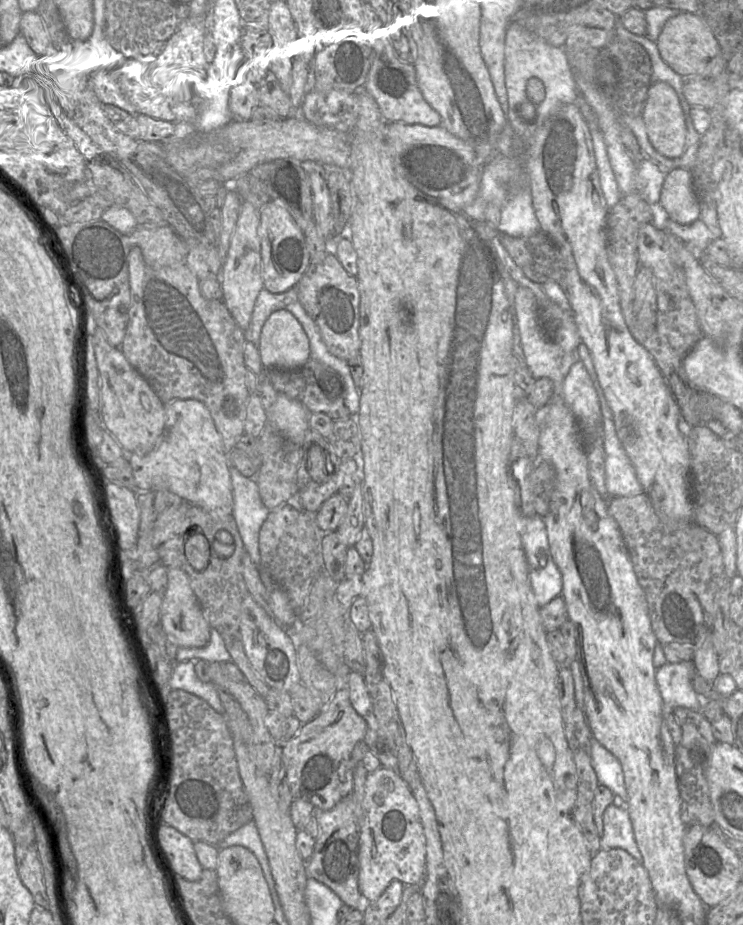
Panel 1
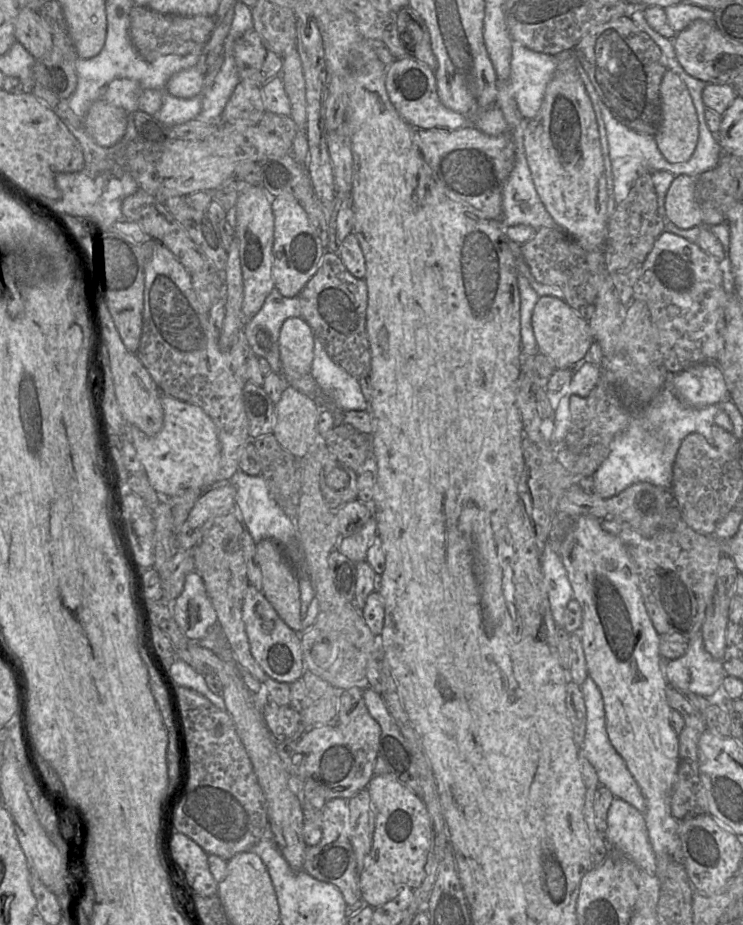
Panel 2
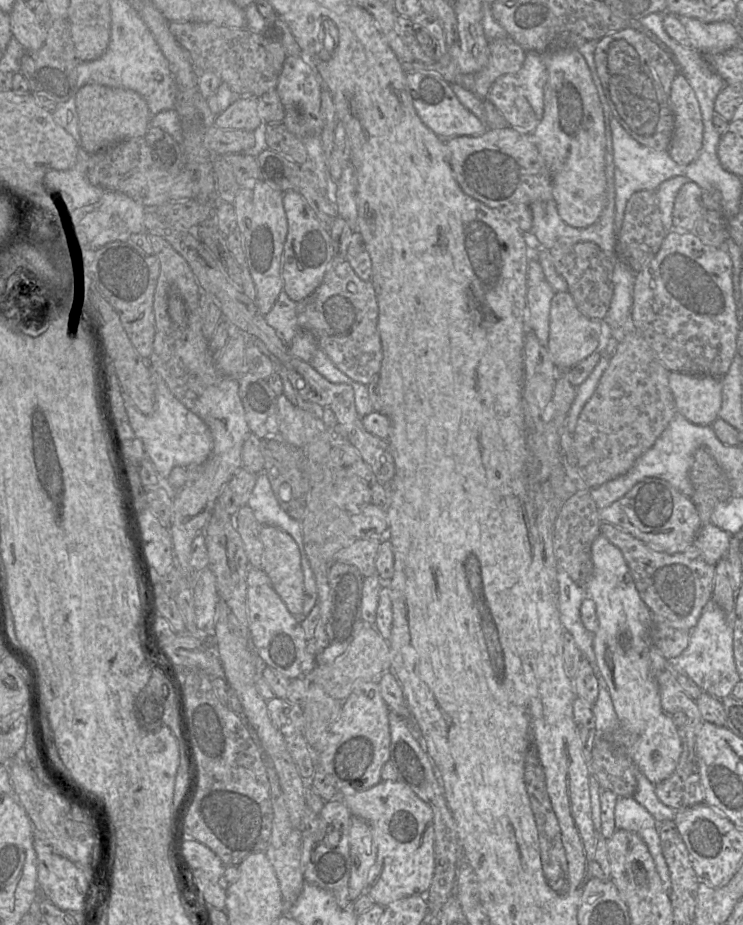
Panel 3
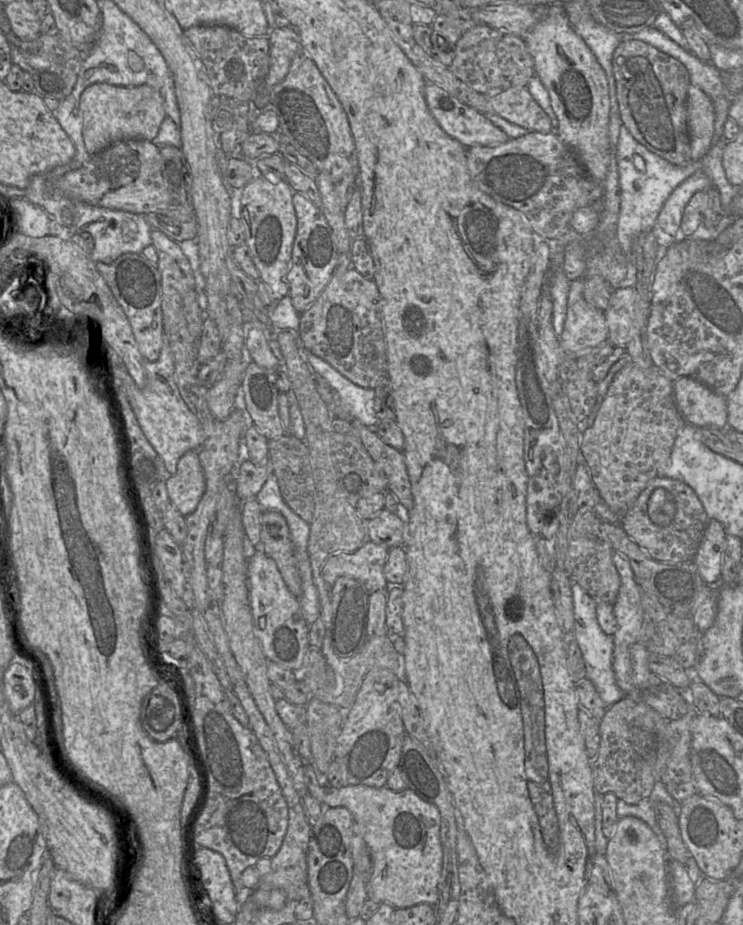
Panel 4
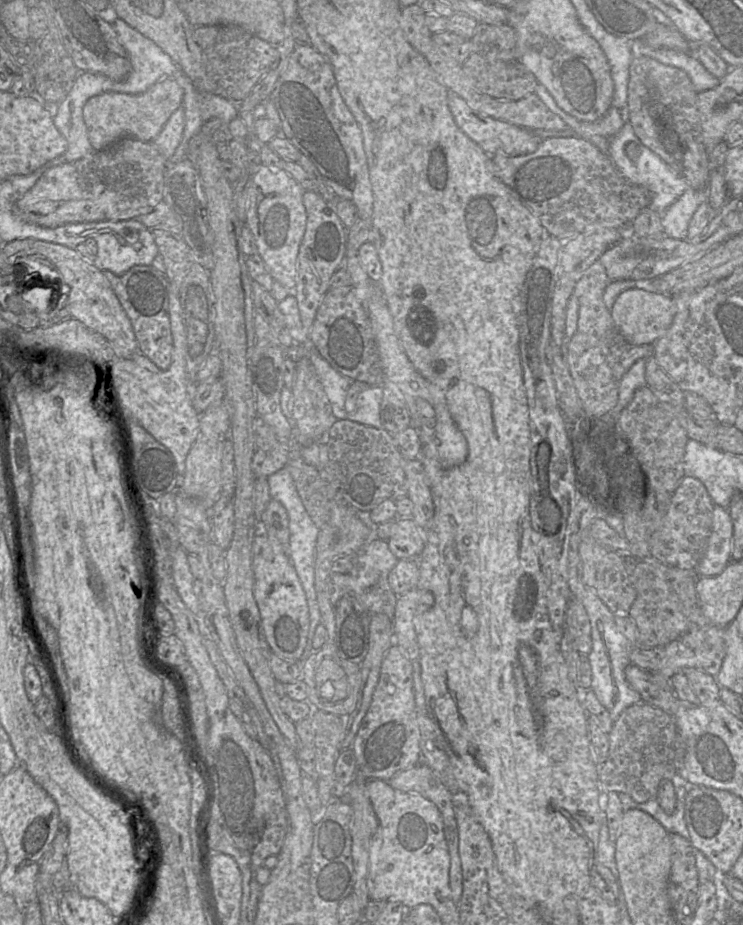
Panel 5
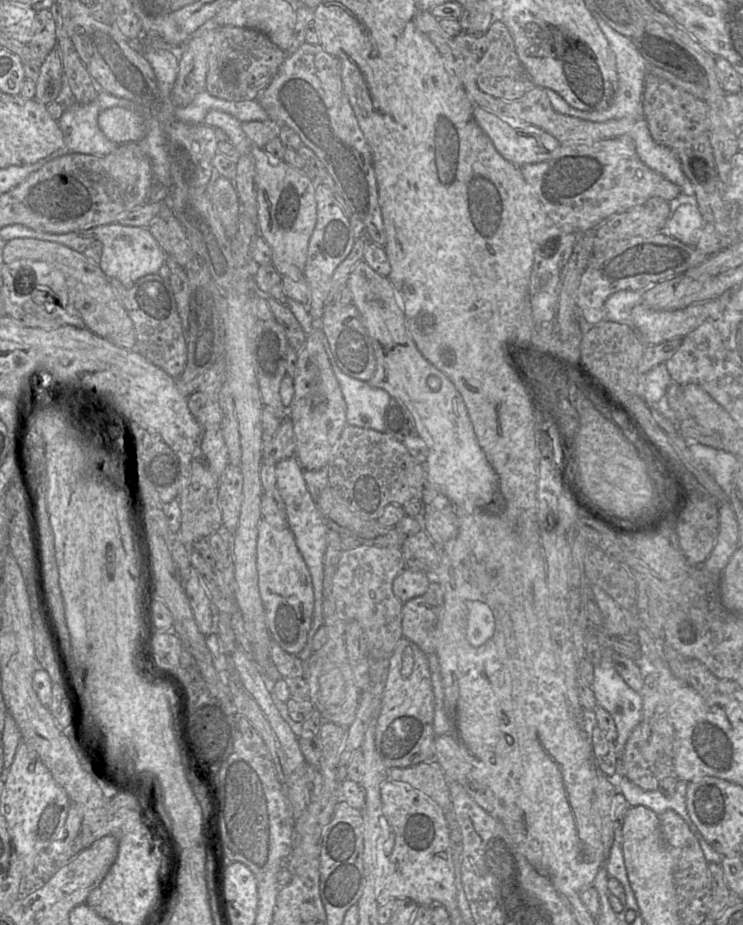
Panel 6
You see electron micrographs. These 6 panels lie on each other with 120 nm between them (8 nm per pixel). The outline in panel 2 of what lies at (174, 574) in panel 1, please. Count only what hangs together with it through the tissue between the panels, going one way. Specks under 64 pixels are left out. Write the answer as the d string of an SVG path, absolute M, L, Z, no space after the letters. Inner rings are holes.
M197 571L187 574L183 590L172 603L174 620L190 640L199 640L217 622L216 611L207 595L202 577Z

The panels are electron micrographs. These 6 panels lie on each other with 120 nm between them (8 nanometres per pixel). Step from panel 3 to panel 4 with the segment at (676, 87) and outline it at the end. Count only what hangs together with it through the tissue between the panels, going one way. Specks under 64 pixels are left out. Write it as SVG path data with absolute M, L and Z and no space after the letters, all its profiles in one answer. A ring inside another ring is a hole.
M690 85L687 96L688 131L692 163L699 162L714 144L715 110L701 89Z

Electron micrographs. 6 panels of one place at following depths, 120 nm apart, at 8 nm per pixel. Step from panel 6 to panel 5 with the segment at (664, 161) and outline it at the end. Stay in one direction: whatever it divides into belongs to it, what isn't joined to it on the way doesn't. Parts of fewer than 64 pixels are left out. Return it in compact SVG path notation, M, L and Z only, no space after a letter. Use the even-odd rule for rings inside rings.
M626 122L619 132L609 139L609 156L626 180L642 185L652 193L649 208L660 214L663 214L689 188L689 185L676 175L658 155L640 143L629 122ZM629 143L635 143L637 146L638 157L636 161L627 154L626 147Z

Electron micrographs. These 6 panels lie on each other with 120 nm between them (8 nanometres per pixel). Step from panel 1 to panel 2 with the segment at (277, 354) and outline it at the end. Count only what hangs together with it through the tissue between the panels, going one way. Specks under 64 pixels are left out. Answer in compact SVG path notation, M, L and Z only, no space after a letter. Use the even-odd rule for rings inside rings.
M302 317L284 321L278 340L282 376L297 379L310 372L314 358L314 333Z

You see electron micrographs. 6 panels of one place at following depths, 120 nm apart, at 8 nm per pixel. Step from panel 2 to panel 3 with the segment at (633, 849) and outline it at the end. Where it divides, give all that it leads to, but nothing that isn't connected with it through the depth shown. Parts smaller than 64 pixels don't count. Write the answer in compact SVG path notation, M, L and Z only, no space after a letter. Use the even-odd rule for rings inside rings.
M618 797L615 806L615 826L617 830L631 831L642 838L654 859L663 886L669 892L670 874L662 854L658 823L655 818L633 797Z

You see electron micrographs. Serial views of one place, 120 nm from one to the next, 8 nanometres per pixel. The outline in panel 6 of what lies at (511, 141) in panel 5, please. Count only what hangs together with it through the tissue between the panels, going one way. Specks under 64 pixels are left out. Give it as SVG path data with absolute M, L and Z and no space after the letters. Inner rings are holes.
M475 106L473 117L481 129L491 139L496 150L503 158L517 167L525 164L534 164L547 161L554 156L555 151L561 145L554 136L536 126L515 127L508 121L486 111L480 106Z

